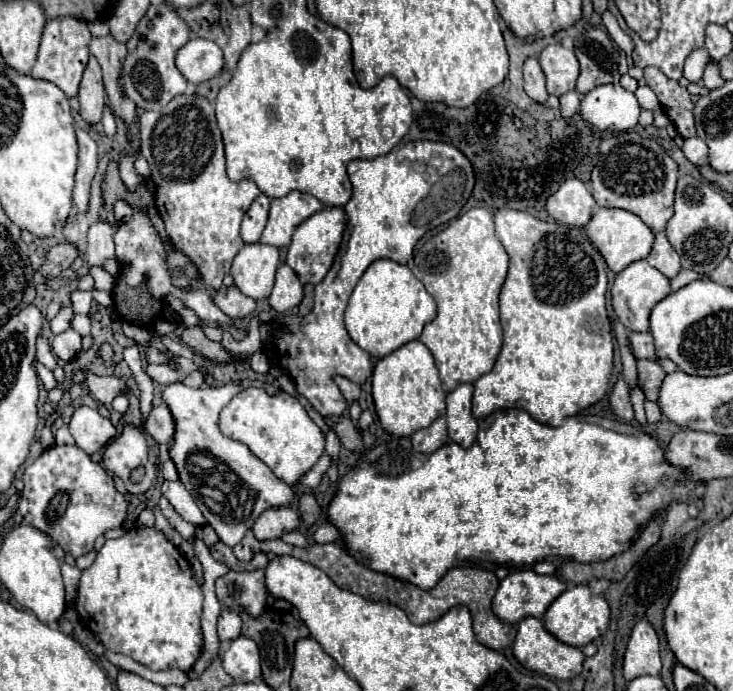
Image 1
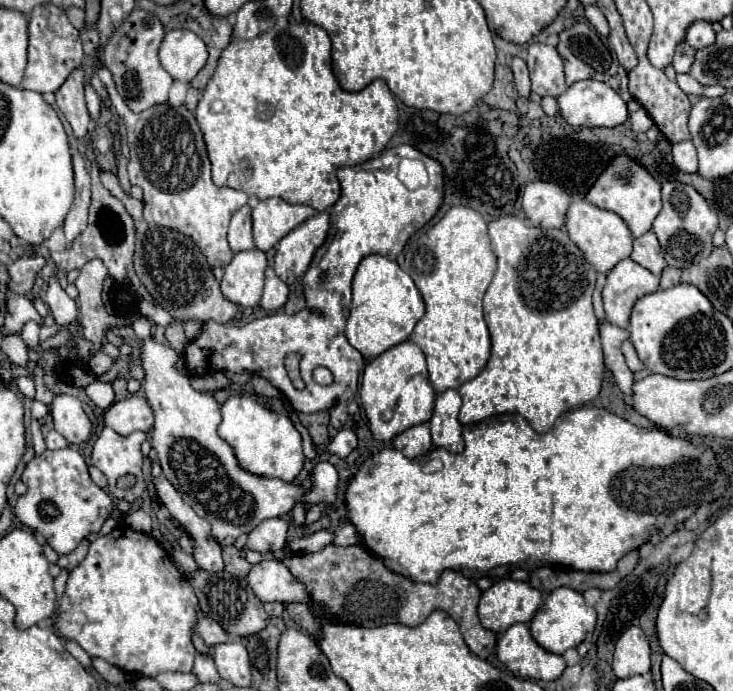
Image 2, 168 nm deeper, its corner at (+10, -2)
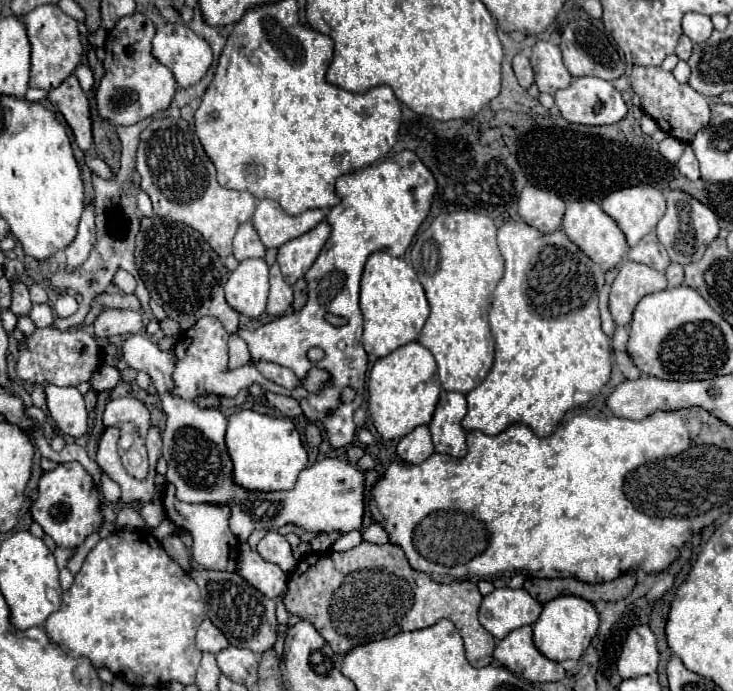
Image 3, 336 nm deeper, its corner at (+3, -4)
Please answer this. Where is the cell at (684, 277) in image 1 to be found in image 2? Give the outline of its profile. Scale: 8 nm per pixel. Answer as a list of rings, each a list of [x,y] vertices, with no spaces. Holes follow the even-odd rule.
[[[666,267],[662,271],[662,277],[660,277],[660,287],[662,289],[668,289],[668,287],[674,287],[680,283],[680,269],[676,267]]]

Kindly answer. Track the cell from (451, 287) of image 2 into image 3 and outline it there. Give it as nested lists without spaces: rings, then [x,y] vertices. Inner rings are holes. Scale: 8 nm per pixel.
[[[455,211],[439,215],[418,236],[411,246],[410,259],[399,257],[419,275],[431,305],[431,315],[417,341],[433,353],[443,389],[469,393],[487,377],[493,365],[495,343],[487,313],[495,285],[503,277],[503,257],[497,249],[497,227],[487,215]]]

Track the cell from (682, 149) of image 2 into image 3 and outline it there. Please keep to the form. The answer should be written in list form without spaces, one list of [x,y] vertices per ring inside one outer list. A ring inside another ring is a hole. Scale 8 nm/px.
[[[691,145],[685,147],[685,151],[683,151],[677,167],[679,167],[679,171],[681,171],[687,179],[691,179],[691,181],[697,181],[697,179],[701,177],[701,173],[699,173],[699,161],[697,161]]]

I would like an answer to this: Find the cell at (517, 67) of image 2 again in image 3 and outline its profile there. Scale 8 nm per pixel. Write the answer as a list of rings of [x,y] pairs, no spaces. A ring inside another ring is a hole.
[[[523,53],[515,55],[515,59],[513,59],[513,71],[515,71],[521,87],[529,89],[533,85],[533,69],[531,69],[529,59]]]

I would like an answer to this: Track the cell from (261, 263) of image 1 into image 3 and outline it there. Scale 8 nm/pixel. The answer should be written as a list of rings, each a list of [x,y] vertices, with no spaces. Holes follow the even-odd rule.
[[[245,259],[225,283],[227,303],[247,315],[259,317],[265,311],[269,293],[269,265],[265,259]]]

